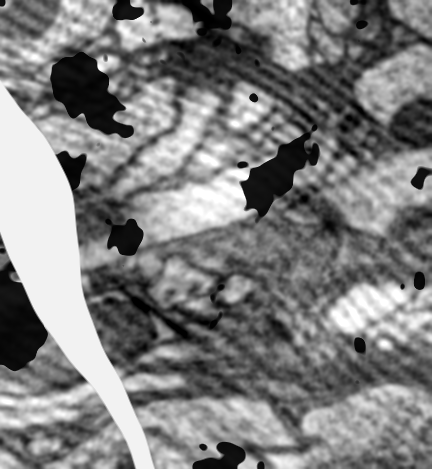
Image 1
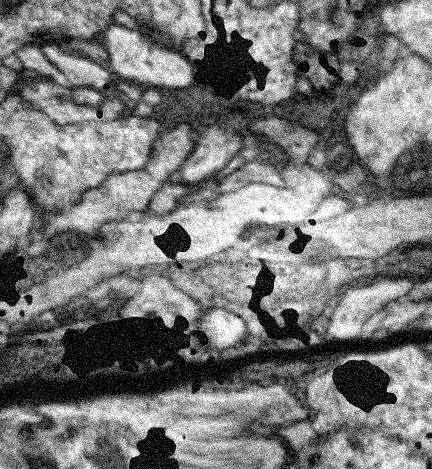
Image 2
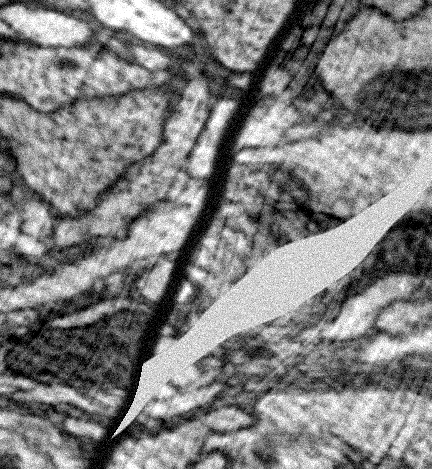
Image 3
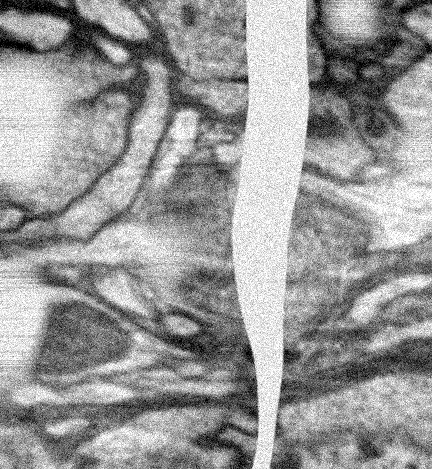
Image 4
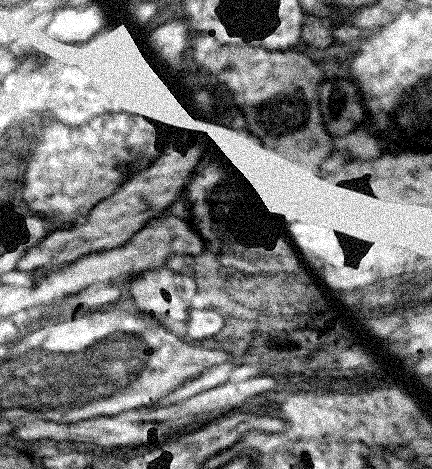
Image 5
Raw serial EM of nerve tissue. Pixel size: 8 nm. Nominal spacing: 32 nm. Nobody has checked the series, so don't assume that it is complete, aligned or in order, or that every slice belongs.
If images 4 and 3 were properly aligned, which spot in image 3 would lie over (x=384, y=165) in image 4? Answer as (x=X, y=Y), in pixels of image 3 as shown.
(x=311, y=125)

